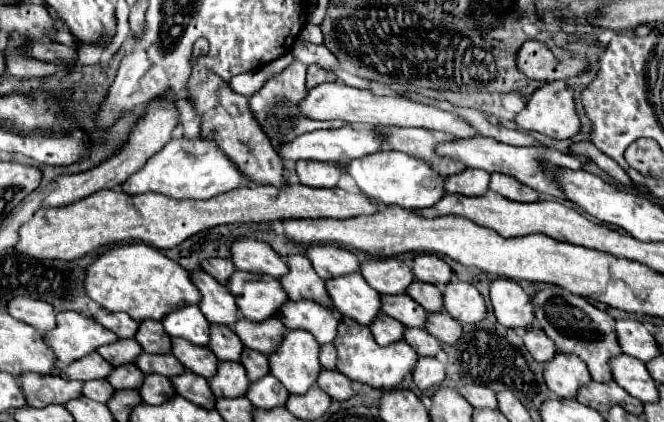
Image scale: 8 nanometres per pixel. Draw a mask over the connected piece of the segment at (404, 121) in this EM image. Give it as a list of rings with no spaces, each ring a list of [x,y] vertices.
[[[334,81],[334,83],[322,83],[316,85],[314,89],[310,89],[306,93],[306,97],[302,99],[302,103],[296,105],[300,115],[306,115],[310,119],[342,119],[348,123],[366,123],[366,125],[396,125],[396,127],[426,127],[426,129],[438,129],[438,131],[446,131],[454,137],[472,137],[476,135],[476,131],[464,123],[458,115],[454,113],[446,113],[422,103],[414,103],[408,101],[402,95],[372,95],[370,91],[360,91],[354,87],[344,85],[342,81]]]

